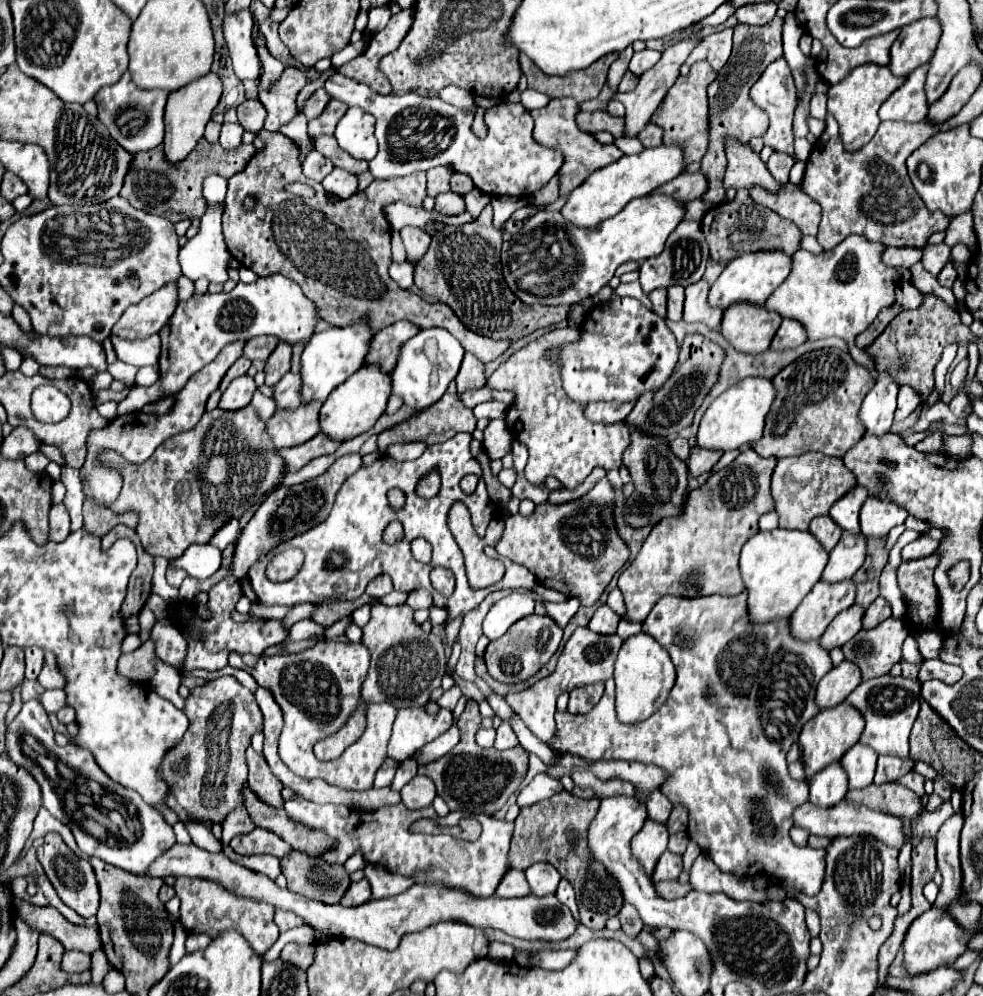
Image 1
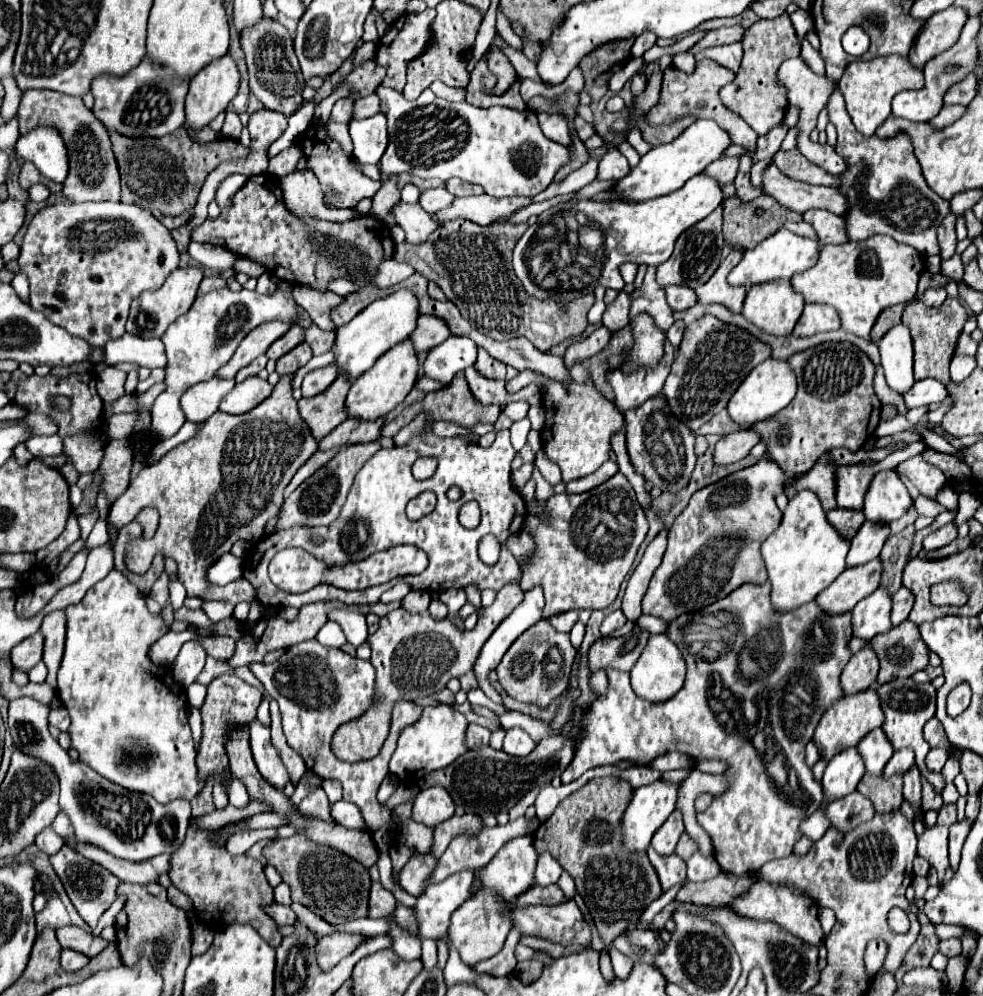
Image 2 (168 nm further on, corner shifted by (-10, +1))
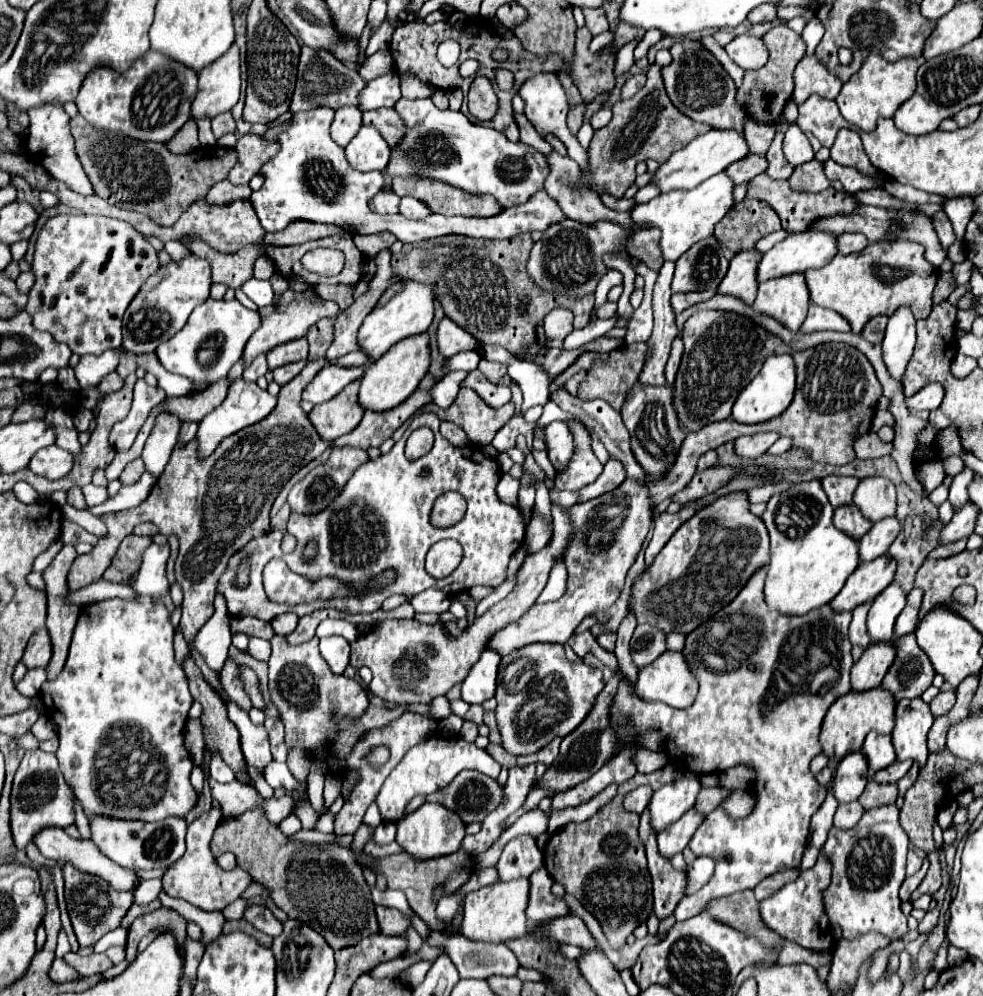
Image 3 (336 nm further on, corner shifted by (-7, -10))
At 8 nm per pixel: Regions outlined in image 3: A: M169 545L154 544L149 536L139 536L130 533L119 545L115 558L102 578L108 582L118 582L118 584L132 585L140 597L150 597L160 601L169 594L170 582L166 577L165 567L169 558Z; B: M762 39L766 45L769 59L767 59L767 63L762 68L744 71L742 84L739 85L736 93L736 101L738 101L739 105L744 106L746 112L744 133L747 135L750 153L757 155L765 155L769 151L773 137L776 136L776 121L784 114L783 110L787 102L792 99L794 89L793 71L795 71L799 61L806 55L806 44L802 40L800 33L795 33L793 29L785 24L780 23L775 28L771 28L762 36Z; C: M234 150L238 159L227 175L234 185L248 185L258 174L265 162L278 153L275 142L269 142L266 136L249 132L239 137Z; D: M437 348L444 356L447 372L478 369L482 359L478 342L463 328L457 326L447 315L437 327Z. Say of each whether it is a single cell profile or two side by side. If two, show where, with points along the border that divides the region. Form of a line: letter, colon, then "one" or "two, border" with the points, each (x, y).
A: two, border (153, 543), (142, 553), (139, 568), (132, 584)
B: two, border (746, 115), (748, 114), (757, 122), (775, 125)
C: one
D: two, border (476, 349), (458, 351), (445, 358)

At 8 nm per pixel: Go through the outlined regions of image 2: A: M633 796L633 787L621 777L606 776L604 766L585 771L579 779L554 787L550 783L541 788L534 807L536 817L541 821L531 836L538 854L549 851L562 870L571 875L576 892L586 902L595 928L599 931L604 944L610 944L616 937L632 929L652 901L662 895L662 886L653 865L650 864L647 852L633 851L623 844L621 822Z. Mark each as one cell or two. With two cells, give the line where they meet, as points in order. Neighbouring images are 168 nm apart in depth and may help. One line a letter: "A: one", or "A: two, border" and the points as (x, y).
A: two, border (605, 776), (590, 779), (571, 792), (541, 822)

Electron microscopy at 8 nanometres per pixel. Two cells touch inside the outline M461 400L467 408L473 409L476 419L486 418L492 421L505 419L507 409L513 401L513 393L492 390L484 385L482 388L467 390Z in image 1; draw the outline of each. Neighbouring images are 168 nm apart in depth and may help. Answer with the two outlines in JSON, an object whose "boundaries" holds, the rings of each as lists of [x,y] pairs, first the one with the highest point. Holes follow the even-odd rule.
{"boundaries":[[[[484,385],[482,388],[467,390],[467,393],[463,394],[461,400],[467,408],[471,409],[475,408],[477,404],[491,401],[502,401],[506,405],[511,405],[513,393],[510,393],[510,391],[492,390]]],[[[491,401],[477,404],[473,408],[473,414],[476,419],[483,418],[492,421],[493,419],[505,419],[509,405],[506,405],[502,401]]]]}

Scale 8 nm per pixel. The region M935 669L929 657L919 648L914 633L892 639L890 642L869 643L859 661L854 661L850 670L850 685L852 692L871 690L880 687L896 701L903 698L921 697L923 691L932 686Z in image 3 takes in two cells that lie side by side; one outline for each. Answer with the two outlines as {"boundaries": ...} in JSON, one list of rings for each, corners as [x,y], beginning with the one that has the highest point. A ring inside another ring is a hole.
{"boundaries":[[[[914,633],[896,637],[890,644],[895,648],[895,658],[880,688],[896,701],[921,697],[936,676],[929,657],[919,648]]],[[[890,642],[869,643],[859,661],[850,670],[852,692],[880,687],[887,669],[895,658],[895,648]]]]}

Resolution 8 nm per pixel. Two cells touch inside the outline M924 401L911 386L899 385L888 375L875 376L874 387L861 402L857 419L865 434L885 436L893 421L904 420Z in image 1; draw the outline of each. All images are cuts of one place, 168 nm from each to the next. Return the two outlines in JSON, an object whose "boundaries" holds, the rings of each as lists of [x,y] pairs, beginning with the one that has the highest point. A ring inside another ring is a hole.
{"boundaries":[[[[888,375],[875,376],[872,390],[861,402],[857,419],[864,426],[865,434],[876,437],[889,434],[897,407],[899,384]]],[[[899,385],[897,394],[897,407],[893,417],[893,421],[900,422],[907,418],[911,412],[914,412],[921,406],[925,400],[921,399],[920,395],[908,385]]]]}

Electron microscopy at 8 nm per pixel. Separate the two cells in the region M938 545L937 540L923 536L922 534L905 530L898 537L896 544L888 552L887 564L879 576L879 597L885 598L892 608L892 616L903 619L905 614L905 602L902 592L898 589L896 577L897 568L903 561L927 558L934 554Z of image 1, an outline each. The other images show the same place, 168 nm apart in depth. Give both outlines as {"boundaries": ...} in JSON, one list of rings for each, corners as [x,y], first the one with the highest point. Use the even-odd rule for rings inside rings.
{"boundaries":[[[[905,530],[902,535],[898,537],[896,544],[893,545],[888,552],[887,564],[884,565],[884,569],[879,576],[879,597],[885,598],[889,602],[892,608],[892,616],[895,618],[903,619],[905,614],[905,602],[902,592],[898,589],[898,581],[896,577],[897,568],[902,563],[901,551],[904,546],[907,546],[909,542],[913,542],[916,538],[919,538],[922,534]]],[[[921,535],[913,542],[909,542],[901,551],[902,561],[916,560],[927,558],[928,555],[934,554],[938,545],[937,540]]]]}

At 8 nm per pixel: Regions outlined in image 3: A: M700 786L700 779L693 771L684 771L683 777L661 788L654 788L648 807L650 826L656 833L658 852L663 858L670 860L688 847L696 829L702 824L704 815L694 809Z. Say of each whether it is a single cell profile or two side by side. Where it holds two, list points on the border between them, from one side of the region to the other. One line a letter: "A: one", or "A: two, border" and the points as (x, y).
A: two, border (693, 809), (690, 808), (669, 826), (656, 833)

